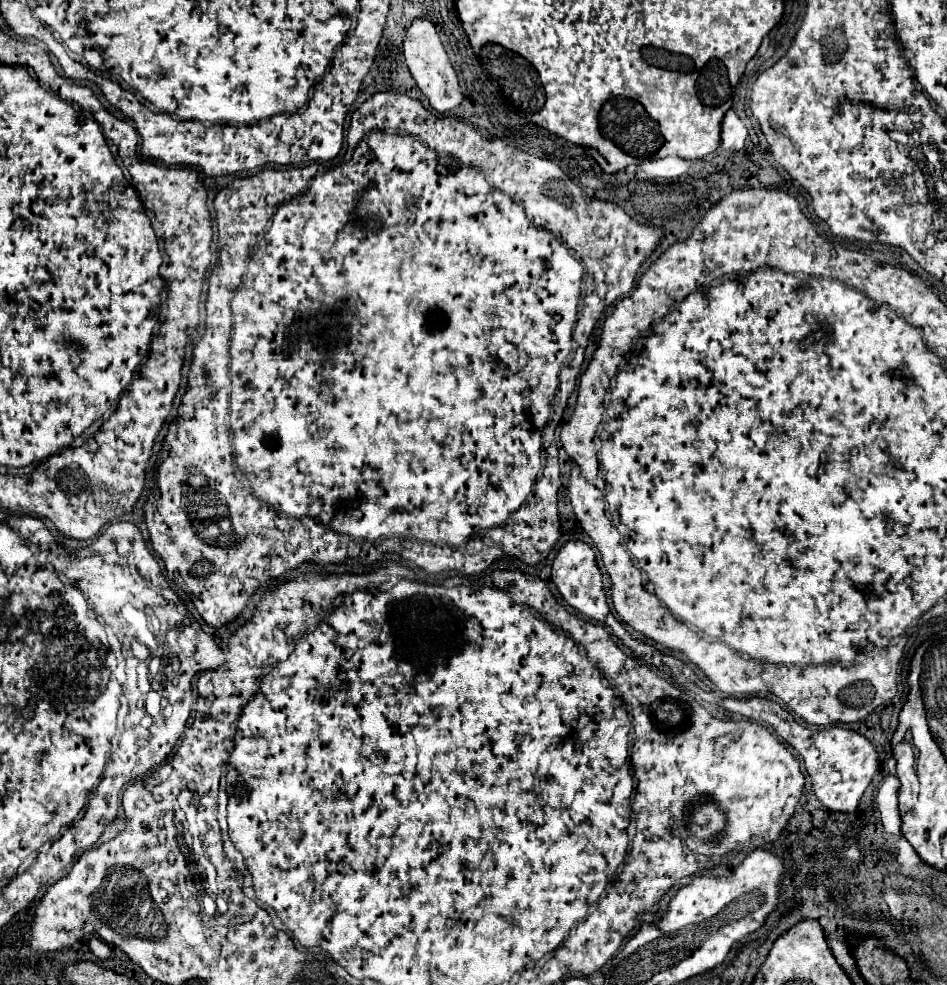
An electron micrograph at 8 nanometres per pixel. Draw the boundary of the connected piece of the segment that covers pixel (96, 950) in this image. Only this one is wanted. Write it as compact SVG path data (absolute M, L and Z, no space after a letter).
M98 936L90 938L89 948L96 958L100 958L100 960L106 960L110 956L110 946L102 938L98 938Z

